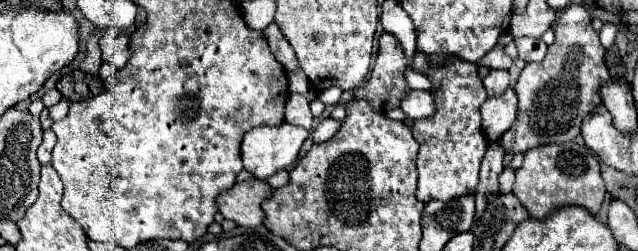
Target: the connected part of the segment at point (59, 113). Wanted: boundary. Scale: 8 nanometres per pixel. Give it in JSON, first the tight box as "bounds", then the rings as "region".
{"bounds":[49,98,69,122],"region":[[[63,98],[59,104],[55,104],[53,108],[49,108],[49,118],[53,122],[59,122],[59,120],[63,120],[67,116],[67,110],[69,110],[69,100]]]}

